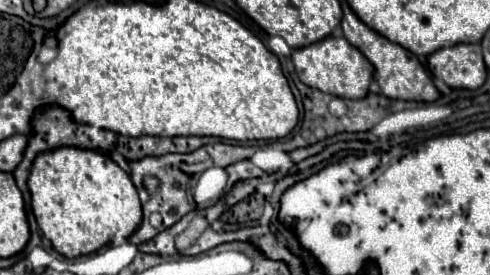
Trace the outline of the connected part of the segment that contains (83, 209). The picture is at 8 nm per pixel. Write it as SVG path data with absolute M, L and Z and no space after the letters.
M72 147L38 153L30 167L28 187L40 231L68 259L94 253L112 237L130 237L142 221L142 205L130 175L104 153Z

